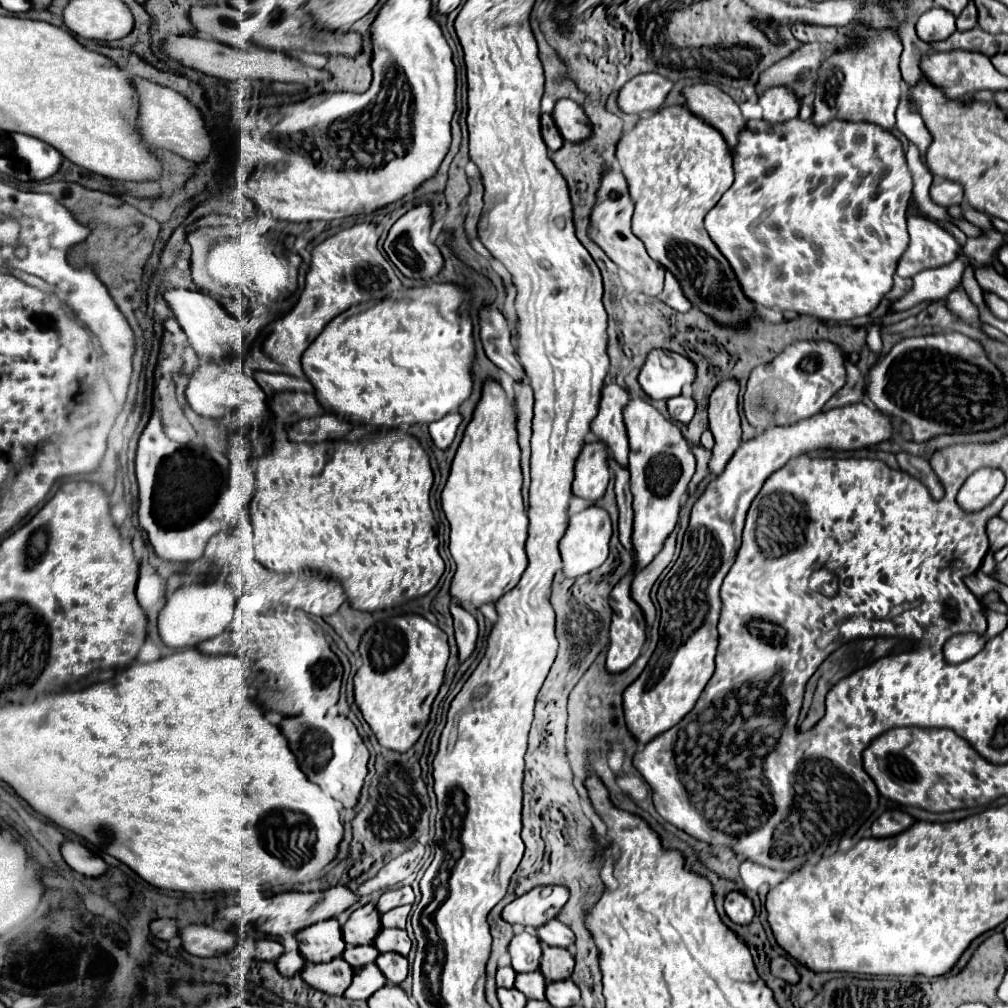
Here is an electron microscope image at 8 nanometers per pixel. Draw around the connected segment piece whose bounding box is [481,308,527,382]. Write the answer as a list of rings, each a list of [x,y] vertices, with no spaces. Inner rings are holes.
[[[483,308],[481,310],[481,342],[487,358],[507,372],[515,382],[525,382],[525,368],[511,344],[509,326],[499,310]]]

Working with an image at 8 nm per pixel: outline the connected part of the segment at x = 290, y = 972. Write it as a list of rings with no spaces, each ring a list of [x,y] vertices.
[[[297,950],[283,952],[283,956],[279,956],[279,960],[277,960],[277,970],[283,976],[295,976],[301,972],[303,966],[305,966],[305,960],[303,960],[303,956],[299,956]]]

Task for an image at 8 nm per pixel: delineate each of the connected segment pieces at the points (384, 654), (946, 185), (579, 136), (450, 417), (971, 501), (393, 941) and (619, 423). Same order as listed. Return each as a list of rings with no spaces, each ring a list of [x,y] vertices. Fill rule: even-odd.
[[[405,614],[405,616],[393,616],[385,622],[373,624],[359,642],[359,654],[361,654],[361,668],[353,676],[353,692],[355,692],[355,704],[359,706],[365,722],[373,730],[377,742],[389,750],[405,752],[409,750],[421,736],[425,724],[429,722],[431,704],[439,692],[439,686],[443,682],[445,664],[449,658],[449,644],[445,632],[427,622],[425,618],[417,614]]]
[[[933,180],[929,194],[935,204],[945,206],[945,208],[963,202],[963,188],[959,188],[959,184],[949,182],[949,180]]]
[[[557,100],[551,116],[565,140],[583,140],[591,132],[585,112],[573,100]]]
[[[451,412],[451,414],[447,414],[443,420],[431,422],[431,424],[429,424],[429,432],[431,432],[433,442],[435,442],[439,448],[449,448],[449,444],[455,440],[455,434],[457,434],[457,428],[459,428],[461,420],[463,420],[463,418],[461,418],[459,412]]]
[[[981,468],[973,472],[957,494],[957,504],[965,512],[979,512],[995,500],[1005,486],[1005,474],[995,468]]]
[[[381,928],[379,934],[373,940],[373,946],[383,954],[383,952],[397,952],[401,956],[409,954],[411,940],[405,930],[399,928]]]
[[[607,384],[601,390],[599,412],[591,420],[591,434],[603,442],[609,454],[621,464],[627,466],[627,430],[623,428],[623,404],[627,404],[627,392],[617,384]]]

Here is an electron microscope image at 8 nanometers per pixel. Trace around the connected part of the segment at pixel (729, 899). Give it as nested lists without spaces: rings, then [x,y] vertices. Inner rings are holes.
[[[733,890],[725,896],[725,914],[731,918],[735,924],[749,924],[753,920],[753,902],[747,898],[743,892]]]

